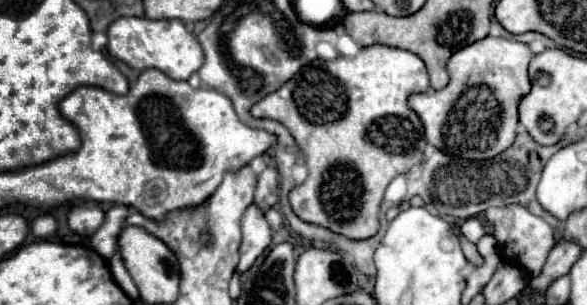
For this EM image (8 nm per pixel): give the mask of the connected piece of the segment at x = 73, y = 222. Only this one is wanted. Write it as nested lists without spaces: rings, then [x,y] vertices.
[[[78,204],[72,206],[68,212],[68,226],[72,232],[84,236],[84,238],[92,238],[96,234],[96,230],[104,224],[104,210],[94,206],[94,204]]]

